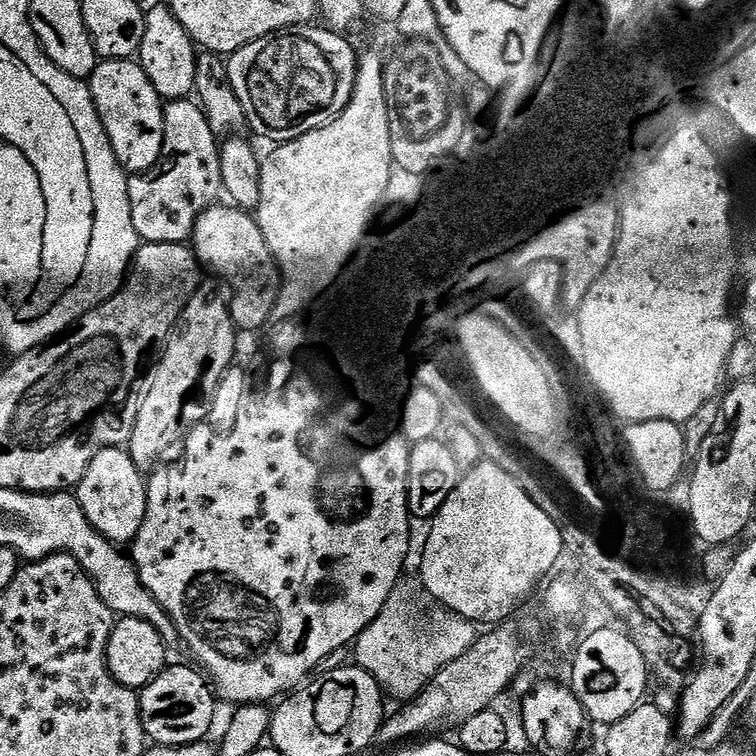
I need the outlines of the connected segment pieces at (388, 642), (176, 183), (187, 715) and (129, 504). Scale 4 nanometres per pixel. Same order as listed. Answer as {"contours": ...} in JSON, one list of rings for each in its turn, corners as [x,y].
{"contours":[[[[407,582],[401,583],[392,591],[392,597],[378,618],[374,618],[374,622],[370,622],[370,626],[366,626],[366,630],[362,630],[360,637],[354,641],[355,663],[369,672],[389,697],[392,695],[399,702],[413,700],[424,689],[426,682],[442,670],[442,666],[454,662],[454,658],[462,658],[478,635],[473,621],[463,620],[444,610],[432,621],[412,616],[411,596],[411,586]]],[[[195,99],[169,100],[164,106],[164,141],[162,154],[150,170],[129,175],[130,214],[134,218],[134,230],[138,230],[145,244],[182,244],[192,239],[196,219],[221,199],[224,190],[220,144],[210,130],[210,122],[204,109]]],[[[184,664],[177,668],[172,667],[165,667],[164,671],[159,672],[139,693],[144,735],[149,741],[160,746],[201,743],[216,720],[218,700],[214,695],[213,685],[195,667],[187,668]]],[[[109,446],[94,454],[94,462],[86,466],[86,474],[76,485],[74,495],[82,506],[82,514],[90,518],[93,526],[107,540],[117,546],[128,546],[135,541],[146,518],[148,485],[145,473],[132,460],[131,452],[120,448]]]]}

